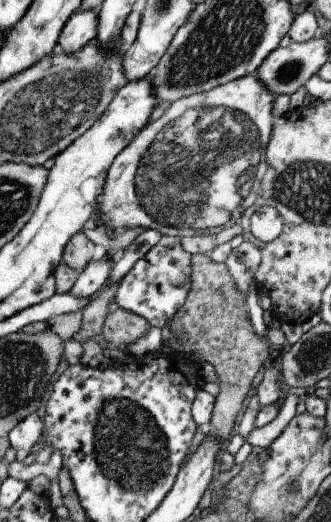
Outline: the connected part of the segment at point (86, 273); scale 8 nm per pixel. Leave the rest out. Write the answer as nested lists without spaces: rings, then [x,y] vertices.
[[[102,256],[100,259],[90,261],[82,269],[81,274],[73,282],[69,294],[88,298],[93,296],[105,283],[110,274],[115,257]]]

